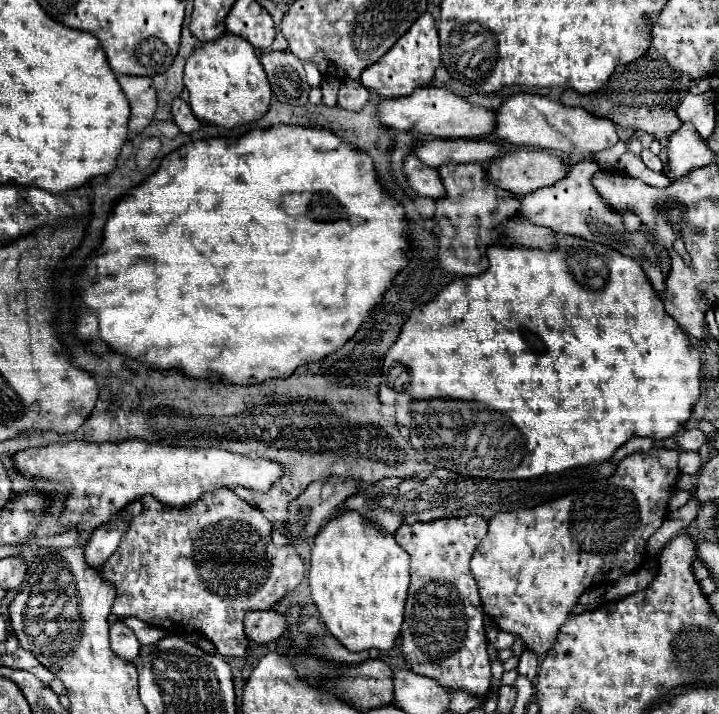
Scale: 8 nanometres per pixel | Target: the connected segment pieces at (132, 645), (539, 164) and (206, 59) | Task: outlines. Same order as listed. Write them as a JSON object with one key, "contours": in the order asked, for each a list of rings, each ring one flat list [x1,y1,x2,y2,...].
{"contours":[[[117,620,111,626,111,650,113,650,113,654,127,660,127,662,135,662,139,648,141,648,141,644,135,638,133,630,129,626,125,626,125,622]],[[513,150,513,152,503,154,497,160,487,162,485,168,487,168,487,176,489,176,491,184,511,192,515,198,527,196,545,186,553,186,555,182,559,182,567,176,565,162,547,150]],[[223,34,219,40,205,42,197,48,185,64,185,88,189,92,189,106,205,124,235,128,259,120,271,102,271,88,255,48,239,36]]]}

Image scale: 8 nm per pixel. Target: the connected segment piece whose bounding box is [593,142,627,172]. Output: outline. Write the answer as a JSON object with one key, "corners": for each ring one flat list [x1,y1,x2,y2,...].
{"corners":[[619,142,617,146,597,152,593,155,593,160,599,164,601,170,613,171,617,170,617,162,619,162,619,156,627,150,627,144,625,142]]}

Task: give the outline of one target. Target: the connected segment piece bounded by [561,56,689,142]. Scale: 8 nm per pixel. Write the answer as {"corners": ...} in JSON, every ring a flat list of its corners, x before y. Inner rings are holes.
{"corners":[[643,56,635,64,619,68,601,90,585,96,573,90,565,90,561,102,567,106,581,106,593,116,609,118,623,128,637,128,649,132,659,142,667,142,671,134,677,132,681,126,681,120,677,118,677,106,685,98,687,88,689,88,687,76,679,78,673,72,673,68,667,66,663,60,653,60]]}

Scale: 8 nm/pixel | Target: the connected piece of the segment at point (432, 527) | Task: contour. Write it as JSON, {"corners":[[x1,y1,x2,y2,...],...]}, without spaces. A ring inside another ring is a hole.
{"corners":[[481,516,439,518,431,522,403,524,393,536,397,544,411,556,411,586,405,608,405,622,401,628,401,652,415,674,435,678,435,682,449,688,467,688,475,694,485,694,491,682,487,638,483,628,483,606,477,592,477,582,471,574,469,560,487,534,487,520]]}

